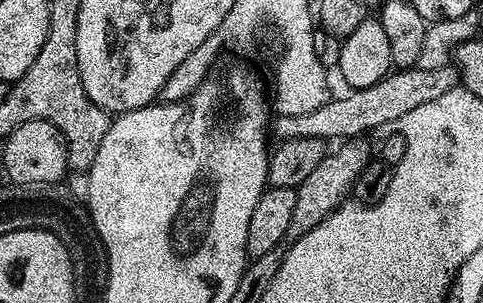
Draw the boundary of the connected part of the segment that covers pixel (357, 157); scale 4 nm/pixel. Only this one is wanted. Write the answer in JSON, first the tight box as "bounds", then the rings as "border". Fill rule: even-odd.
{"bounds":[289,138,372,238],"border":[[[349,138],[345,140],[336,151],[331,150],[322,157],[319,166],[312,171],[304,183],[298,186],[296,192],[296,208],[292,213],[289,236],[291,238],[302,237],[316,223],[320,223],[329,214],[332,214],[341,206],[345,199],[351,194],[353,185],[367,163],[372,159],[370,147],[366,139]],[[346,196],[346,197],[345,197]]]}

